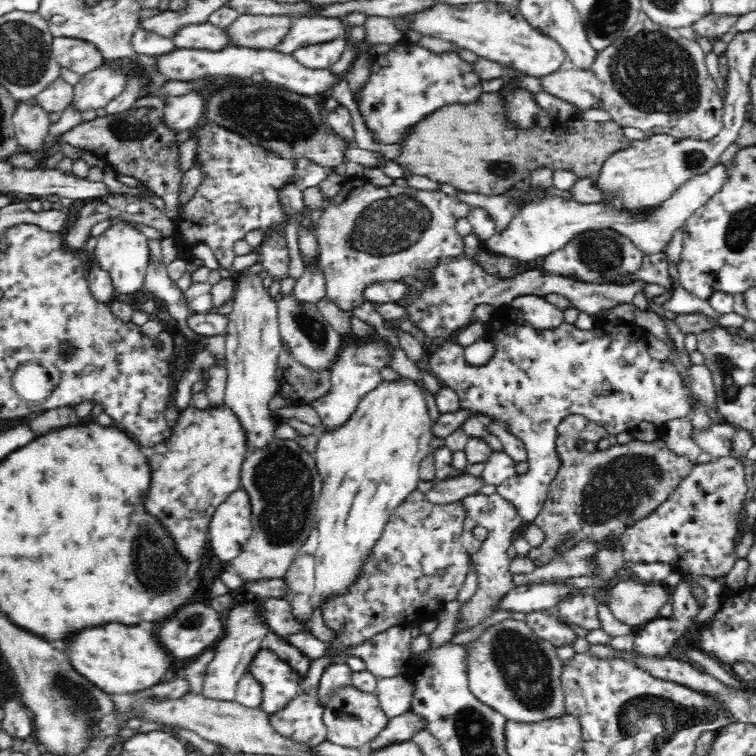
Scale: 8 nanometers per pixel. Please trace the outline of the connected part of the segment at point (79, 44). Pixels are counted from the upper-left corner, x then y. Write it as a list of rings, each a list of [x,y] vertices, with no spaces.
[[[53,37],[51,49],[60,66],[81,75],[102,64],[103,56],[98,48],[94,44],[80,39]]]

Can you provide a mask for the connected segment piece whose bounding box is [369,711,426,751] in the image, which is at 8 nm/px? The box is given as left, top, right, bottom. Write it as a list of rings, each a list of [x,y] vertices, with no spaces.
[[[411,711],[392,717],[381,730],[381,734],[369,742],[370,748],[375,751],[396,743],[410,741],[412,734],[425,726],[426,723],[423,723],[423,720],[420,720],[418,715]]]

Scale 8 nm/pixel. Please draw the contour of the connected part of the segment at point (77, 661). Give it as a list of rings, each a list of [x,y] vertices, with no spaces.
[[[122,624],[90,628],[90,632],[82,632],[82,636],[78,636],[70,648],[64,648],[64,652],[70,656],[70,660],[74,660],[74,668],[78,668],[82,676],[86,676],[110,696],[127,696],[130,692],[146,690],[162,682],[175,659],[169,652],[162,652],[162,646],[158,640],[154,640],[152,632],[142,630],[140,626],[122,628]]]

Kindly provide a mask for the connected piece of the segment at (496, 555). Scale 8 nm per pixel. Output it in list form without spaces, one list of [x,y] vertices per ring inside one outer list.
[[[479,493],[468,496],[463,500],[466,504],[466,511],[468,511],[467,516],[475,520],[477,526],[483,526],[487,529],[487,538],[481,542],[479,550],[472,554],[478,576],[477,591],[462,604],[459,619],[455,622],[454,634],[468,631],[481,624],[494,613],[490,611],[490,606],[500,596],[504,596],[506,592],[510,592],[510,589],[515,587],[512,585],[513,575],[509,572],[511,558],[508,557],[507,550],[510,548],[512,538],[514,538],[514,532],[518,530],[518,526],[523,521],[516,507],[510,501],[502,498],[500,494],[495,493],[491,496],[485,496]]]

